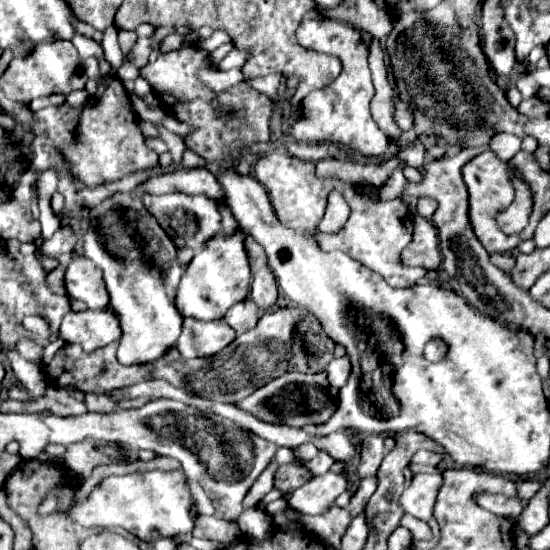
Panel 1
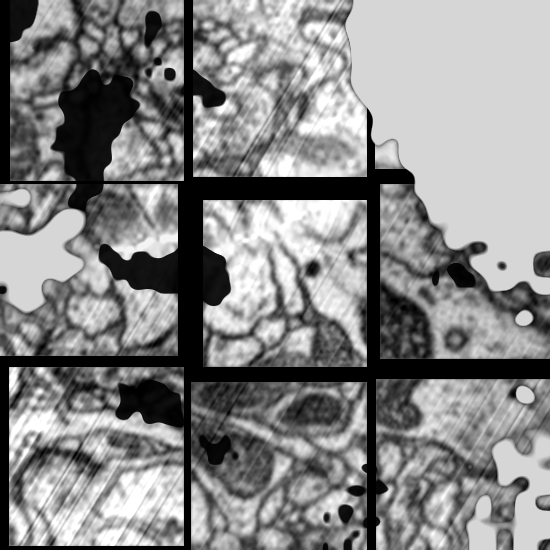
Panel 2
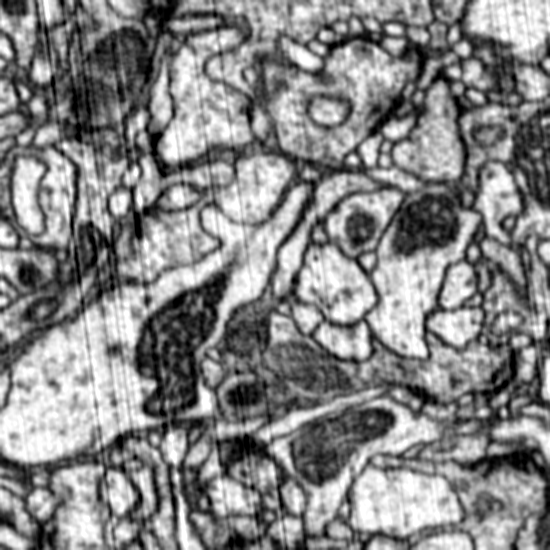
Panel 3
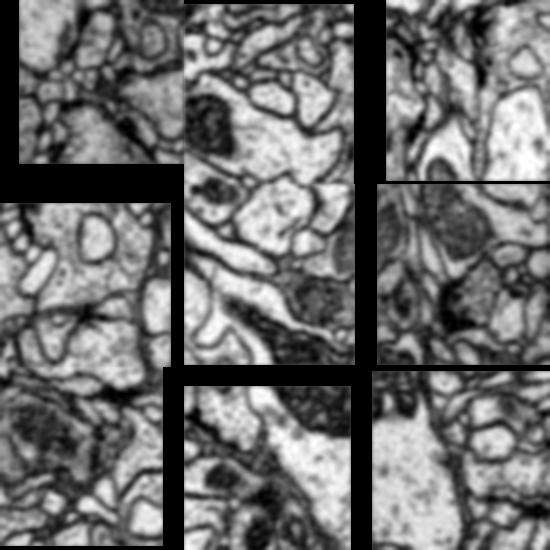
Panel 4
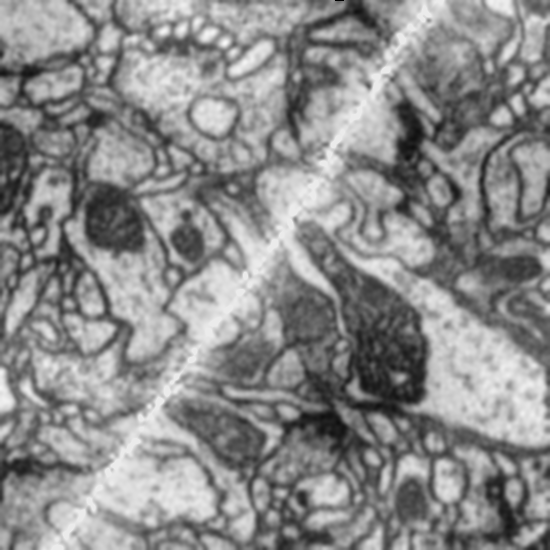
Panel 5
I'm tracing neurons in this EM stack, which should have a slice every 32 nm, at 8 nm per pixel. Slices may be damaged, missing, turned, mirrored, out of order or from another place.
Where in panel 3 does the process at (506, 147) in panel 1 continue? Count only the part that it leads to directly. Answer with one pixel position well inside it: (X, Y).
(49, 134)

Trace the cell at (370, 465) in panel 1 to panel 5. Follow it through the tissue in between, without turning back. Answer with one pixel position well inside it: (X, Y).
(387, 434)

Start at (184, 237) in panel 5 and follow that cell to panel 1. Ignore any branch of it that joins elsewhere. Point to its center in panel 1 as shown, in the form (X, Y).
(191, 220)

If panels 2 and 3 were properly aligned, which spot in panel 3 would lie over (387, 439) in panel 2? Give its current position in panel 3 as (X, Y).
(178, 430)

